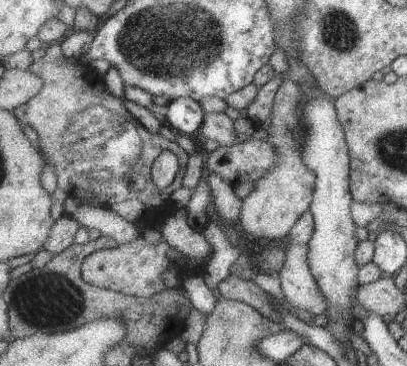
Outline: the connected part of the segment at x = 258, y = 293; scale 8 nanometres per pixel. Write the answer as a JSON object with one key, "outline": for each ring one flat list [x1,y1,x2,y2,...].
{"outline":[[228,275,218,285,217,290,222,298,228,298,231,300,238,300,246,302,258,308,267,319,278,319,280,317,280,311,278,313,272,313,272,307,270,307,270,297,266,295,266,291,262,290,256,283,250,280,243,280,242,278,234,275]]}

